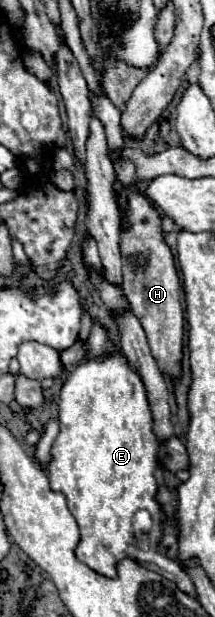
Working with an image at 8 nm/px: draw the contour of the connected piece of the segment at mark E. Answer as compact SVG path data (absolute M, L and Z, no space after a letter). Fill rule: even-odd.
M100 322L92 324L88 356L90 358L66 378L60 390L60 434L52 444L52 460L48 464L50 486L68 496L68 508L80 526L78 560L94 572L114 578L114 562L118 562L118 558L134 558L142 562L142 566L176 582L188 596L198 598L196 586L182 566L154 550L164 512L156 500L160 442L152 432L154 422L150 422L146 388ZM142 508L152 514L154 524L148 534L138 536L132 520Z

